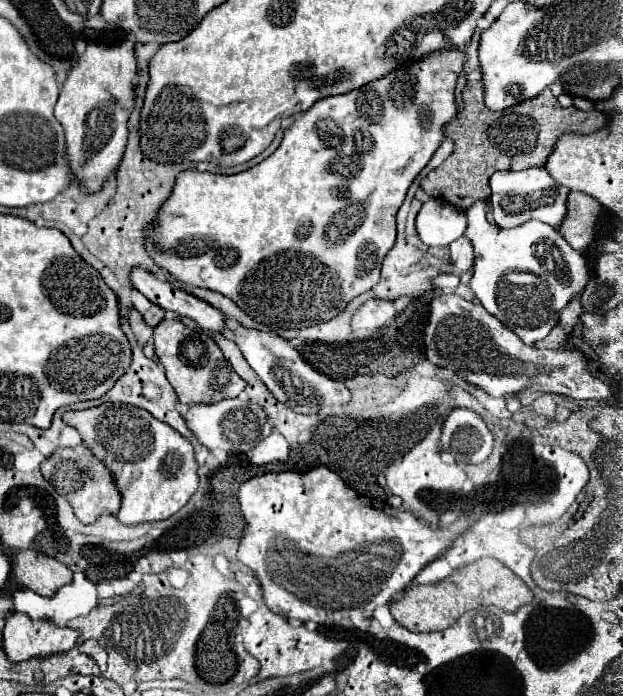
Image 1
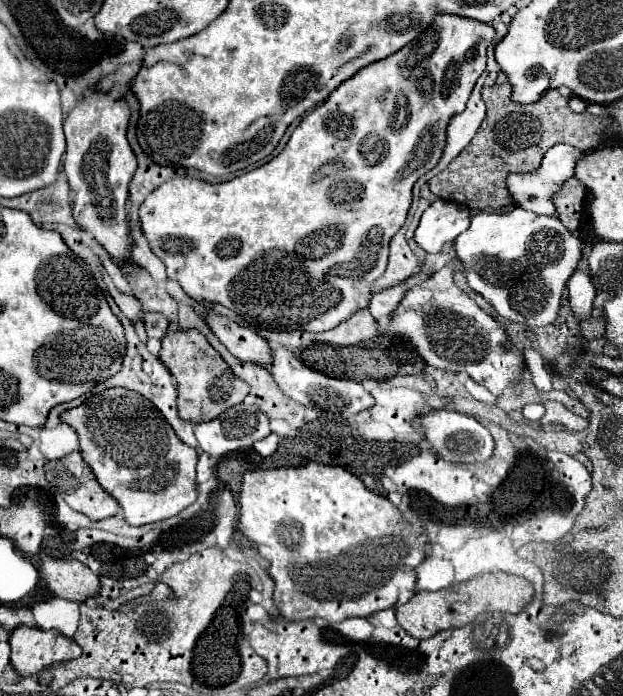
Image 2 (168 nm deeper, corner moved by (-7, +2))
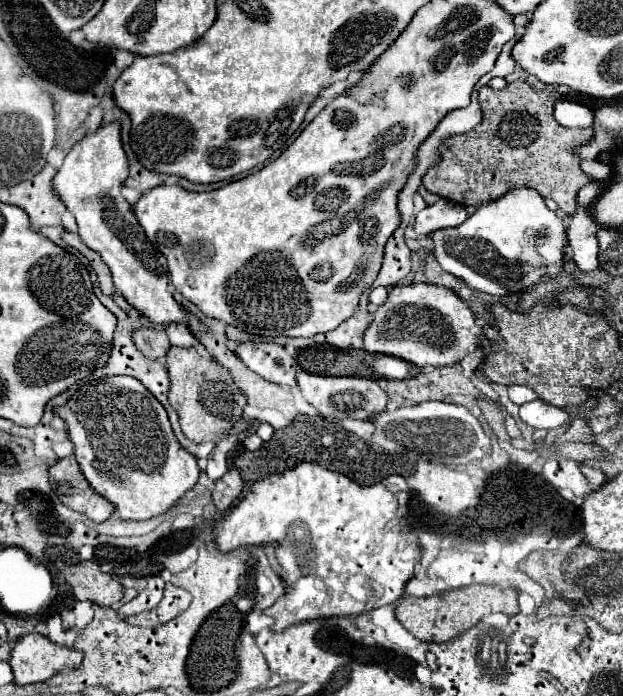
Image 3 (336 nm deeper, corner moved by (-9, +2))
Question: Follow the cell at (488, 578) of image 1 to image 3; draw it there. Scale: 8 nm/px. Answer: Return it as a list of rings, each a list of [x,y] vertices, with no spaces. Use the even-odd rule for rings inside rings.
[[[469,585],[469,587],[461,587],[457,591],[447,591],[447,593],[429,595],[429,597],[403,597],[395,609],[395,617],[419,641],[445,643],[445,641],[451,641],[457,635],[465,633],[473,625],[477,625],[489,613],[505,613],[505,615],[519,613],[517,595],[519,593],[515,589]]]

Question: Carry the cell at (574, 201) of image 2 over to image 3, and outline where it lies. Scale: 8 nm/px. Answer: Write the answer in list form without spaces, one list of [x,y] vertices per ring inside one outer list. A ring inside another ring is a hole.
[[[527,81],[509,83],[503,91],[495,91],[485,85],[479,89],[479,105],[483,109],[483,121],[471,133],[463,133],[459,137],[447,139],[439,147],[441,161],[435,163],[433,167],[429,167],[429,171],[421,179],[425,189],[443,199],[449,199],[463,207],[469,207],[469,205],[483,205],[483,203],[495,201],[501,195],[505,195],[511,187],[529,185],[529,187],[537,189],[539,193],[543,193],[545,199],[547,197],[553,199],[561,211],[565,211],[567,215],[573,215],[577,191],[585,183],[591,181],[591,177],[585,175],[583,169],[579,167],[579,157],[575,157],[575,149],[579,145],[585,145],[593,137],[593,131],[561,127],[553,117],[555,99],[545,91],[533,89]]]

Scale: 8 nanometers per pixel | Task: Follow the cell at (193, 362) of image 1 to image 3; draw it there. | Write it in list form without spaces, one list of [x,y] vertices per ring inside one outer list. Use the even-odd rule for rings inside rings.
[[[171,347],[167,353],[167,371],[169,371],[169,403],[179,415],[181,429],[187,439],[195,443],[203,441],[219,441],[223,435],[231,431],[231,425],[243,417],[243,407],[247,405],[247,397],[235,385],[233,377],[219,363],[209,361],[197,349],[189,347]]]

